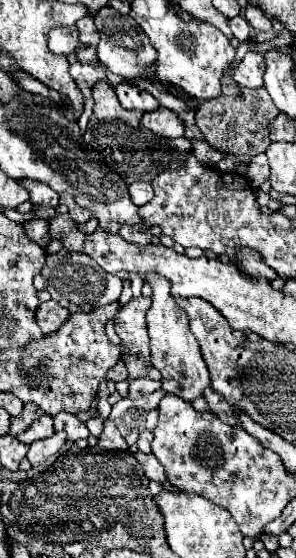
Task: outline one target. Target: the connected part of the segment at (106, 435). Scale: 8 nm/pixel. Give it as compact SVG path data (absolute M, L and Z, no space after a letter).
M106 420L106 424L104 424L104 432L98 438L98 446L104 450L120 450L124 454L130 454L130 446L124 442L124 438L116 430L114 422L110 422L110 420Z

